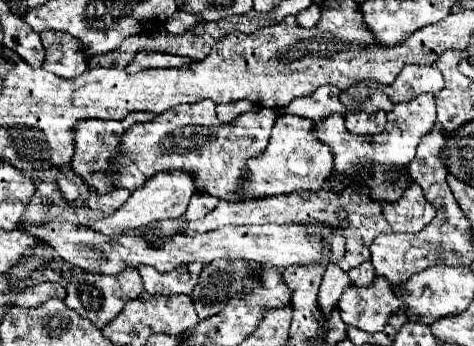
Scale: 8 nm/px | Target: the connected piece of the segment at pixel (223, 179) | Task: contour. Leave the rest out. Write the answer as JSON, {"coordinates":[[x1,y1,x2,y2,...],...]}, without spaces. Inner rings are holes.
{"coordinates":[[212,100,178,105,156,116,152,122,140,124,138,128,132,128,124,134,122,152,114,162,114,186,136,190,158,172,188,170,190,174,194,174,196,184,202,192,220,200,242,202,236,192,244,178,246,164,266,150,262,138,270,138,274,122,276,114,272,114,272,110,268,108,262,108,260,112,246,112,234,124,220,124,216,104],[236,128,244,128,244,134,240,134,238,138]]}

